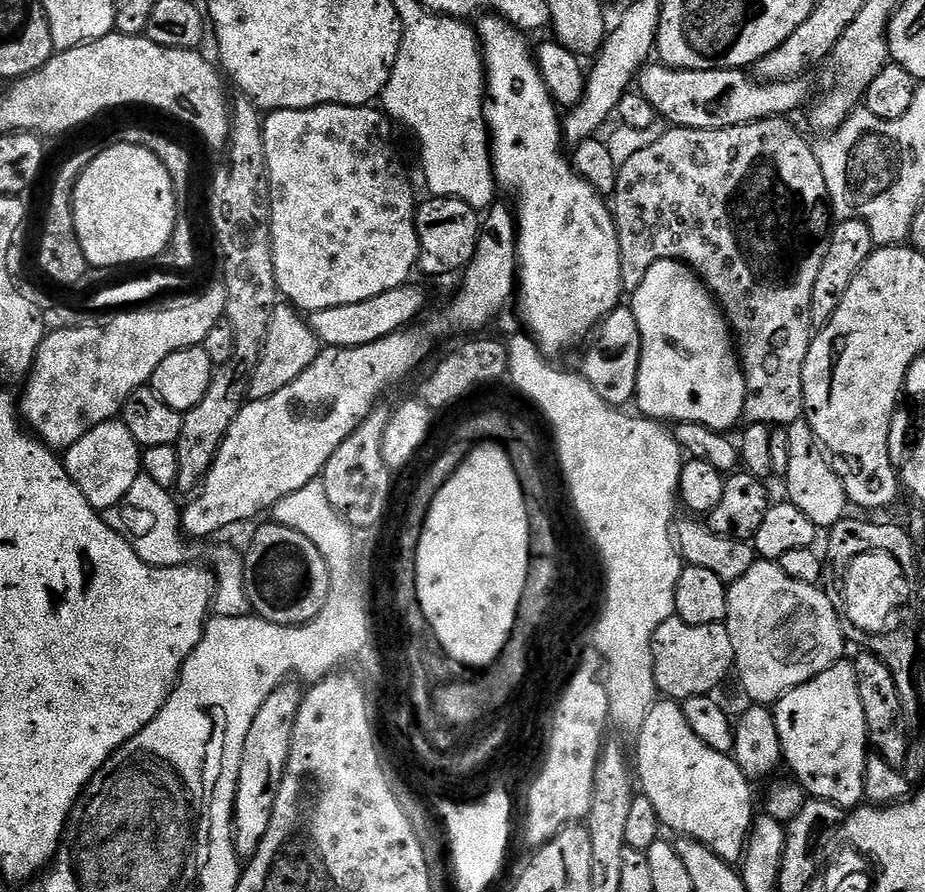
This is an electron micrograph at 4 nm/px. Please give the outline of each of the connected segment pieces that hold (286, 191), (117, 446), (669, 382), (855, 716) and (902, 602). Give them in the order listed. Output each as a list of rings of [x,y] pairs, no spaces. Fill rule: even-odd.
[[[323,104],[317,108],[268,112],[263,117],[263,122],[268,185],[272,203],[274,274],[281,297],[301,313],[311,314],[318,310],[330,310],[330,306],[350,306],[350,302],[366,302],[366,298],[378,298],[378,294],[386,294],[386,290],[394,290],[398,286],[409,283],[413,279],[412,271],[414,273],[417,271],[420,258],[416,229],[418,199],[416,200],[415,194],[412,193],[412,184],[404,173],[404,164],[400,161],[395,146],[388,141],[392,136],[393,128],[389,117],[376,106],[355,108],[341,104]]]
[[[117,418],[107,420],[94,426],[74,446],[70,446],[63,453],[64,469],[68,476],[82,490],[86,502],[97,510],[106,510],[122,498],[126,498],[126,490],[134,486],[134,482],[142,475],[140,458],[142,449],[138,442],[134,442],[134,434],[126,430],[123,420]]]
[[[659,260],[646,270],[646,278],[642,278],[635,292],[631,293],[630,300],[642,342],[635,407],[640,407],[637,409],[641,413],[651,413],[661,422],[701,424],[715,432],[731,433],[731,428],[741,423],[748,387],[727,315],[704,281],[679,260]]]
[[[842,658],[830,670],[822,670],[810,682],[786,693],[774,705],[778,738],[782,742],[783,763],[793,772],[794,780],[811,799],[834,802],[845,810],[859,809],[865,803],[864,779],[866,762],[870,755],[866,713],[862,711],[862,698],[858,694],[858,674],[855,663]]]
[[[872,550],[867,556],[868,560],[860,564],[860,581],[855,584],[854,581],[848,580],[844,584],[842,612],[847,623],[852,623],[858,631],[868,636],[879,636],[901,627],[900,611],[908,604],[908,580],[904,577],[905,565],[899,564],[887,552]]]

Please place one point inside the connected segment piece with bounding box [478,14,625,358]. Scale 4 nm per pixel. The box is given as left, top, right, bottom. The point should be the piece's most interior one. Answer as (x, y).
(569, 271)

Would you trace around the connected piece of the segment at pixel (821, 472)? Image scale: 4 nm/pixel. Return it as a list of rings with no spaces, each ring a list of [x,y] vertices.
[[[807,419],[795,420],[787,425],[788,432],[788,496],[787,499],[810,522],[814,522],[817,529],[835,529],[840,521],[845,519],[847,508],[850,508],[848,490],[845,481],[840,481],[836,468],[831,464],[829,453],[826,451],[820,439],[814,434]]]

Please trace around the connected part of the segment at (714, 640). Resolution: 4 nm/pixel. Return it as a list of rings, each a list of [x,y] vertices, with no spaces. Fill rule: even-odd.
[[[676,617],[667,619],[651,640],[651,656],[657,691],[677,702],[713,693],[735,667],[734,644],[725,623],[698,627]]]

